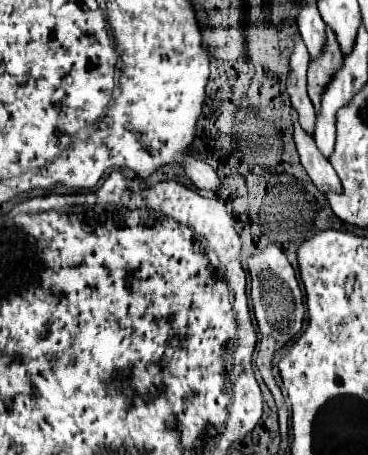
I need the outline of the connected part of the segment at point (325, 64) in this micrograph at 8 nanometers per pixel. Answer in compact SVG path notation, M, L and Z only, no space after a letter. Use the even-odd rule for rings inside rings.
M326 28L326 32L328 32L328 40L324 54L316 62L310 62L308 68L308 96L314 108L318 108L318 96L322 96L322 88L326 88L326 80L330 80L330 76L338 72L338 64L342 64L342 52L338 48L336 36L330 28Z

